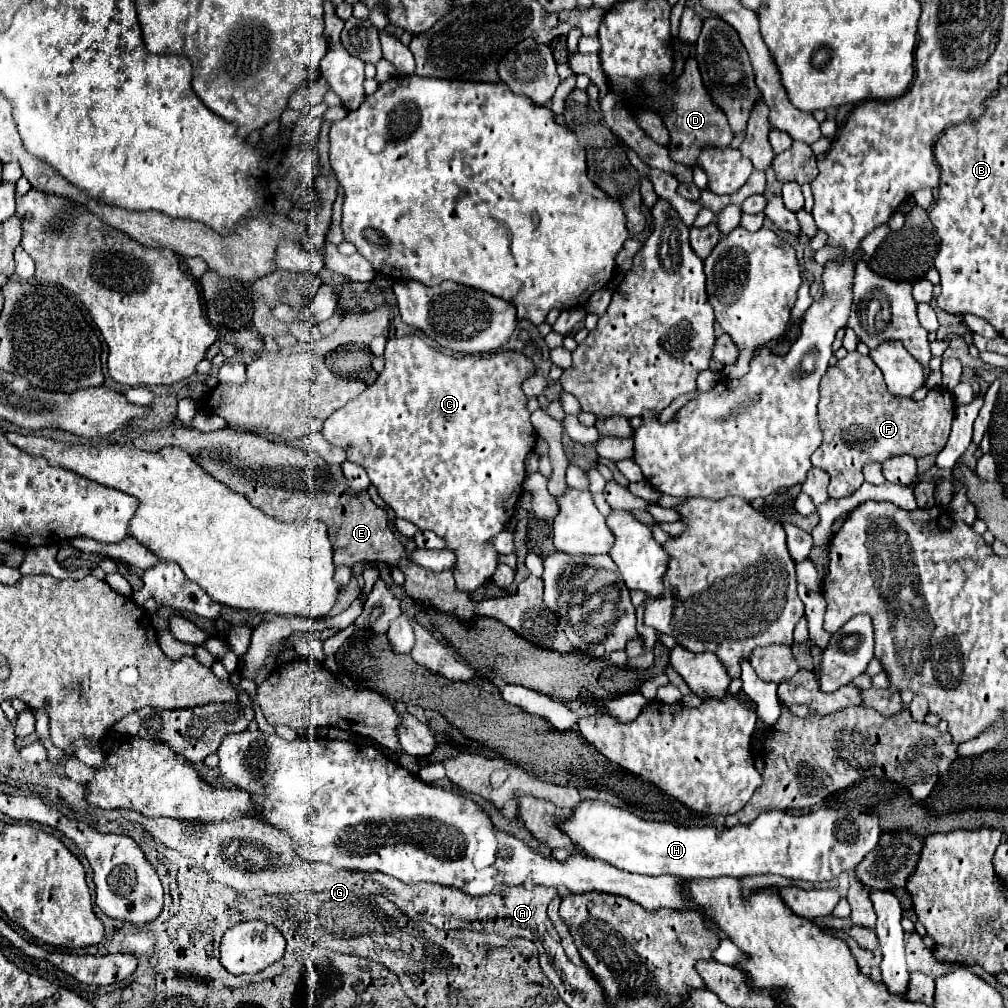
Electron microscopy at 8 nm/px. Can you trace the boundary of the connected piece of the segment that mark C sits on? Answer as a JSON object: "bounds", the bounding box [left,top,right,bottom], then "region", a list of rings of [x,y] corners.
{"bounds":[324,334,536,592],"region":[[[416,334],[388,338],[384,370],[376,382],[324,422],[324,438],[346,450],[348,460],[342,462],[342,470],[352,490],[368,488],[370,476],[370,482],[378,488],[396,517],[446,540],[447,549],[457,556],[454,578],[459,590],[474,592],[498,566],[496,550],[488,540],[502,532],[504,524],[514,516],[526,478],[524,460],[536,444],[536,432],[526,408],[528,396],[522,392],[522,382],[534,372],[534,362],[512,350],[482,356],[462,354],[456,358],[434,350]]]}

